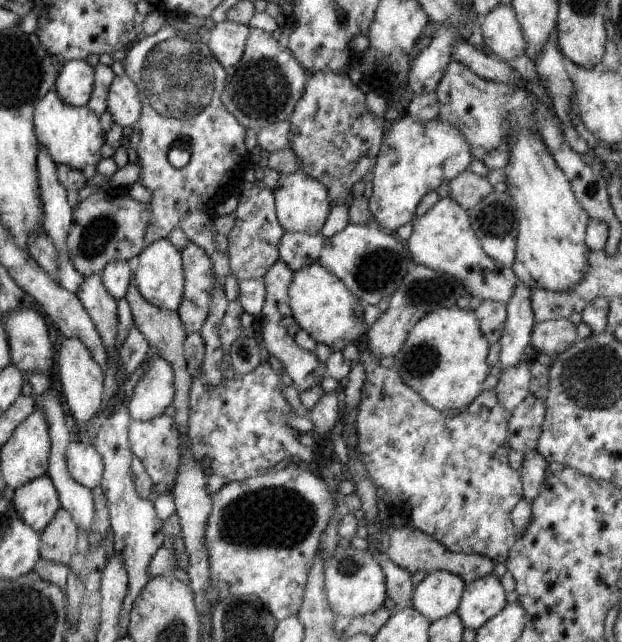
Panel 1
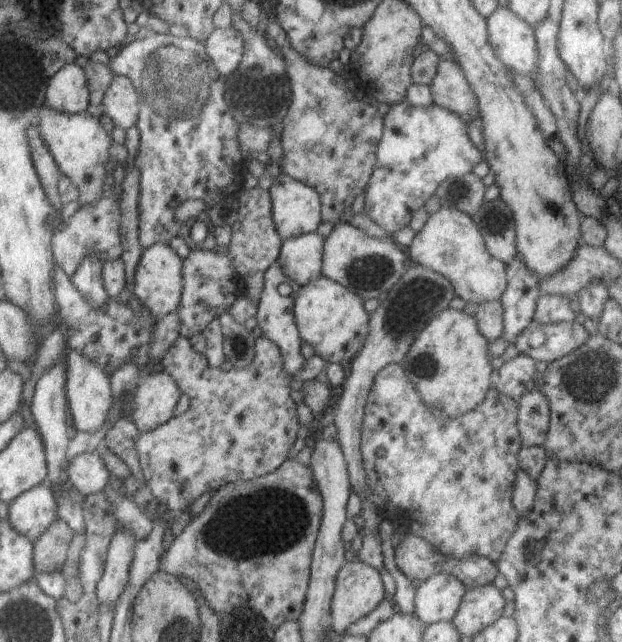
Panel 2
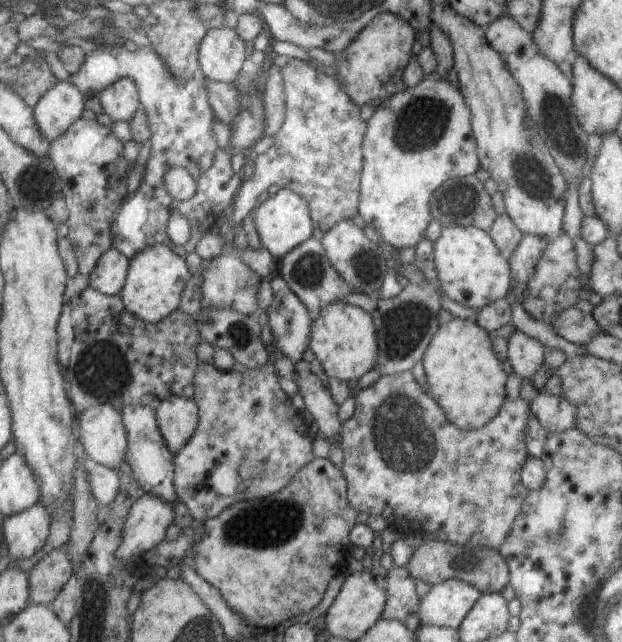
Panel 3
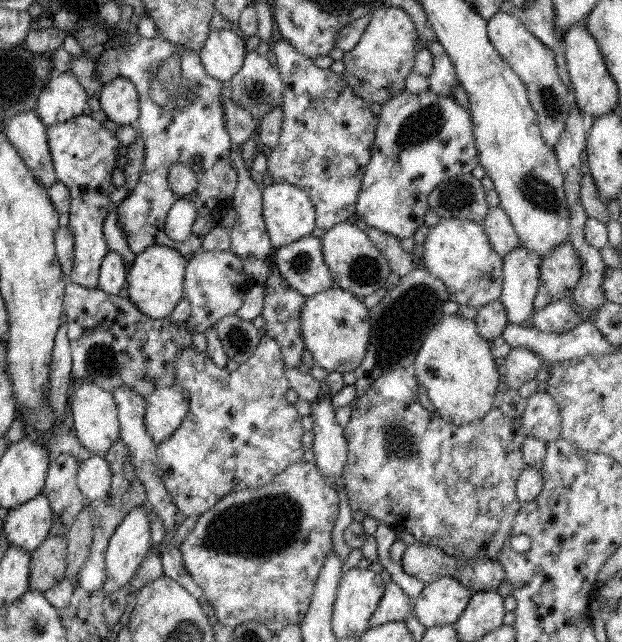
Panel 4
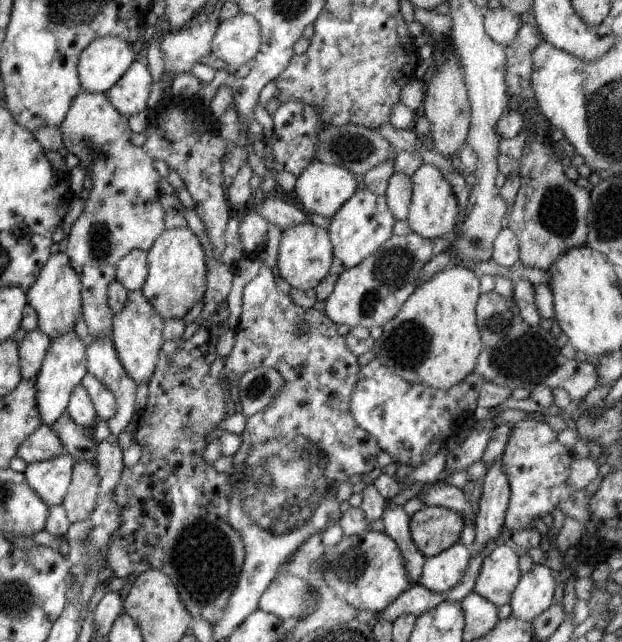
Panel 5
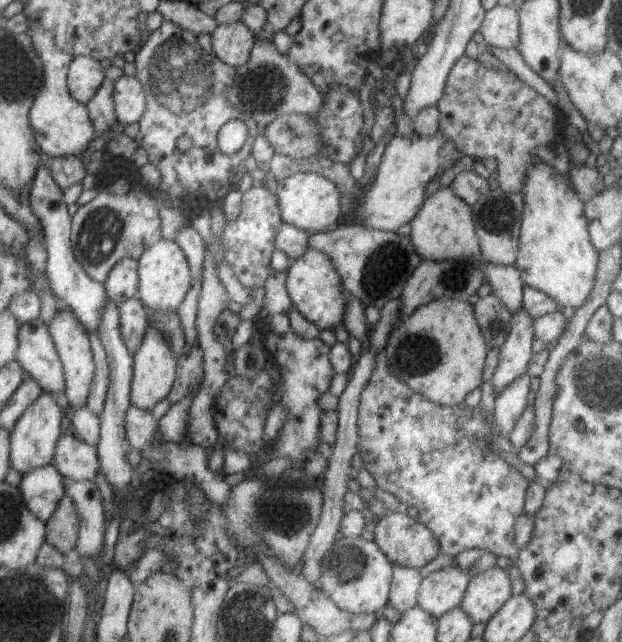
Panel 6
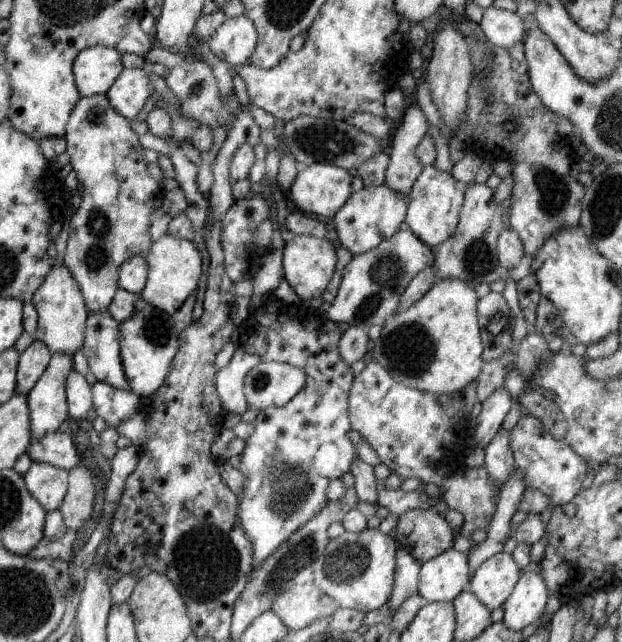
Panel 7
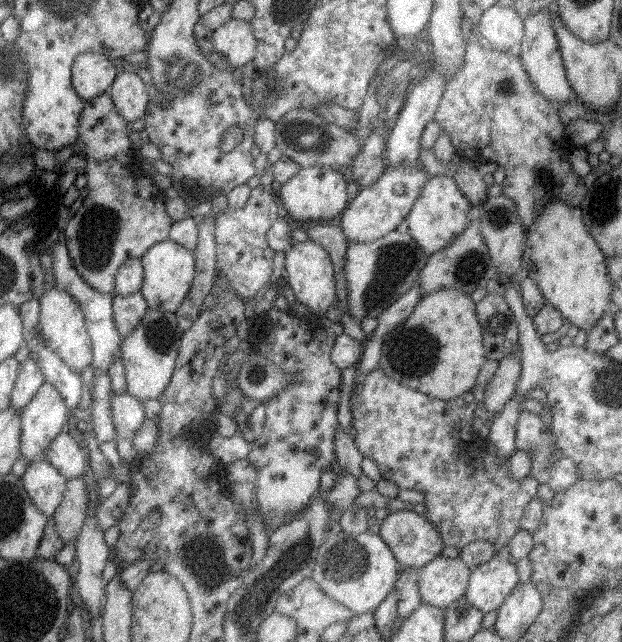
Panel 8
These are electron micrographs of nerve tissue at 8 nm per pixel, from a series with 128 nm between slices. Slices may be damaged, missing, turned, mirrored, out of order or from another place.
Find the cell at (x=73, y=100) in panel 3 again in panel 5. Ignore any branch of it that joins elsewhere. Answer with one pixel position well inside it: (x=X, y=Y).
(x=104, y=62)

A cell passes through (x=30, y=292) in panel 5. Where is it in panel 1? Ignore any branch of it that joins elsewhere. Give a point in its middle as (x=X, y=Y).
(x=81, y=379)

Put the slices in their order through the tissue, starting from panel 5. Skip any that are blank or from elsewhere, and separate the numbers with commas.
5, 7, 8, 6, 1, 2, 4, 3

